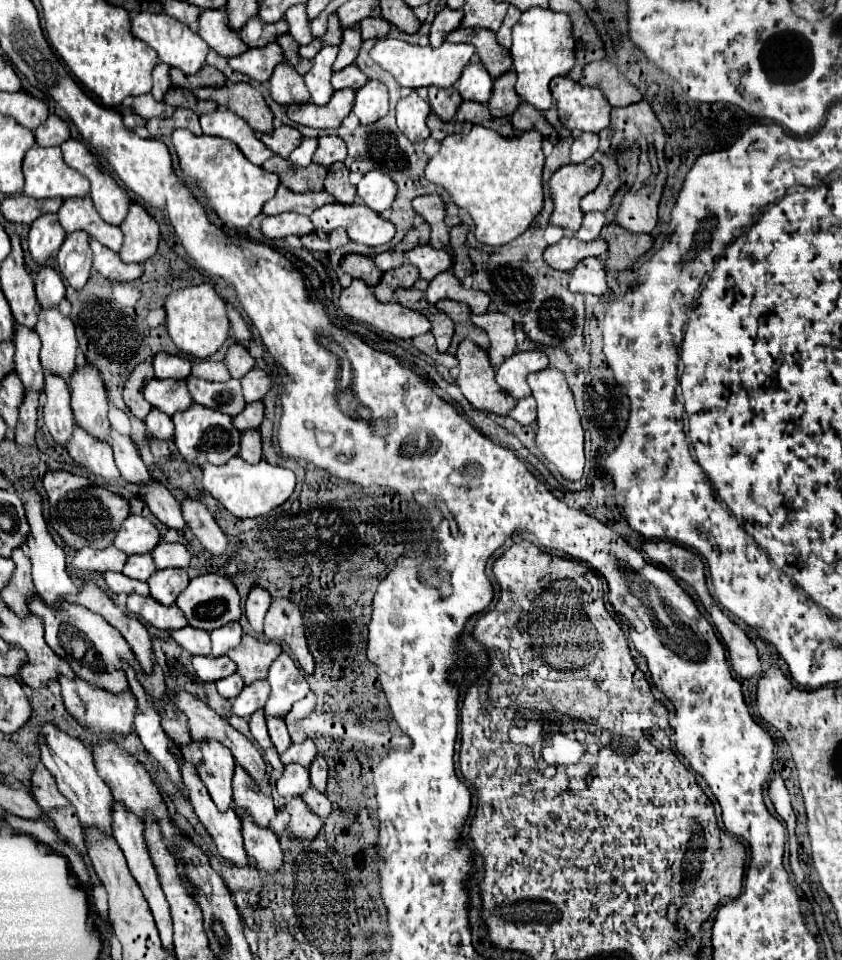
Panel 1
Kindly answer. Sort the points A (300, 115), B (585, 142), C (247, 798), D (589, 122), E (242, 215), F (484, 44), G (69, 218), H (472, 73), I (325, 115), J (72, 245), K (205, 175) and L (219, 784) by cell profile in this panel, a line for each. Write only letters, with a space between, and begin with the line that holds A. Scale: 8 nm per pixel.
A I
B
C
D
E K
F
G
H
J
L

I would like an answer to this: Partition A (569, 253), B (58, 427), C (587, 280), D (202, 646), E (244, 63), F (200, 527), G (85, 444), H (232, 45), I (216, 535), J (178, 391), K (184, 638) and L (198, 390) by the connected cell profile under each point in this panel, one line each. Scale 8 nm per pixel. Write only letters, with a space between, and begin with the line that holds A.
A
B
C
D K
E
F I
G
H
J
L

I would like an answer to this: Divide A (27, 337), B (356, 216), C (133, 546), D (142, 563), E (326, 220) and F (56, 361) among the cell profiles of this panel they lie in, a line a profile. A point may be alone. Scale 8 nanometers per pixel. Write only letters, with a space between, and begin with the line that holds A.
A
B E
C
D
F

